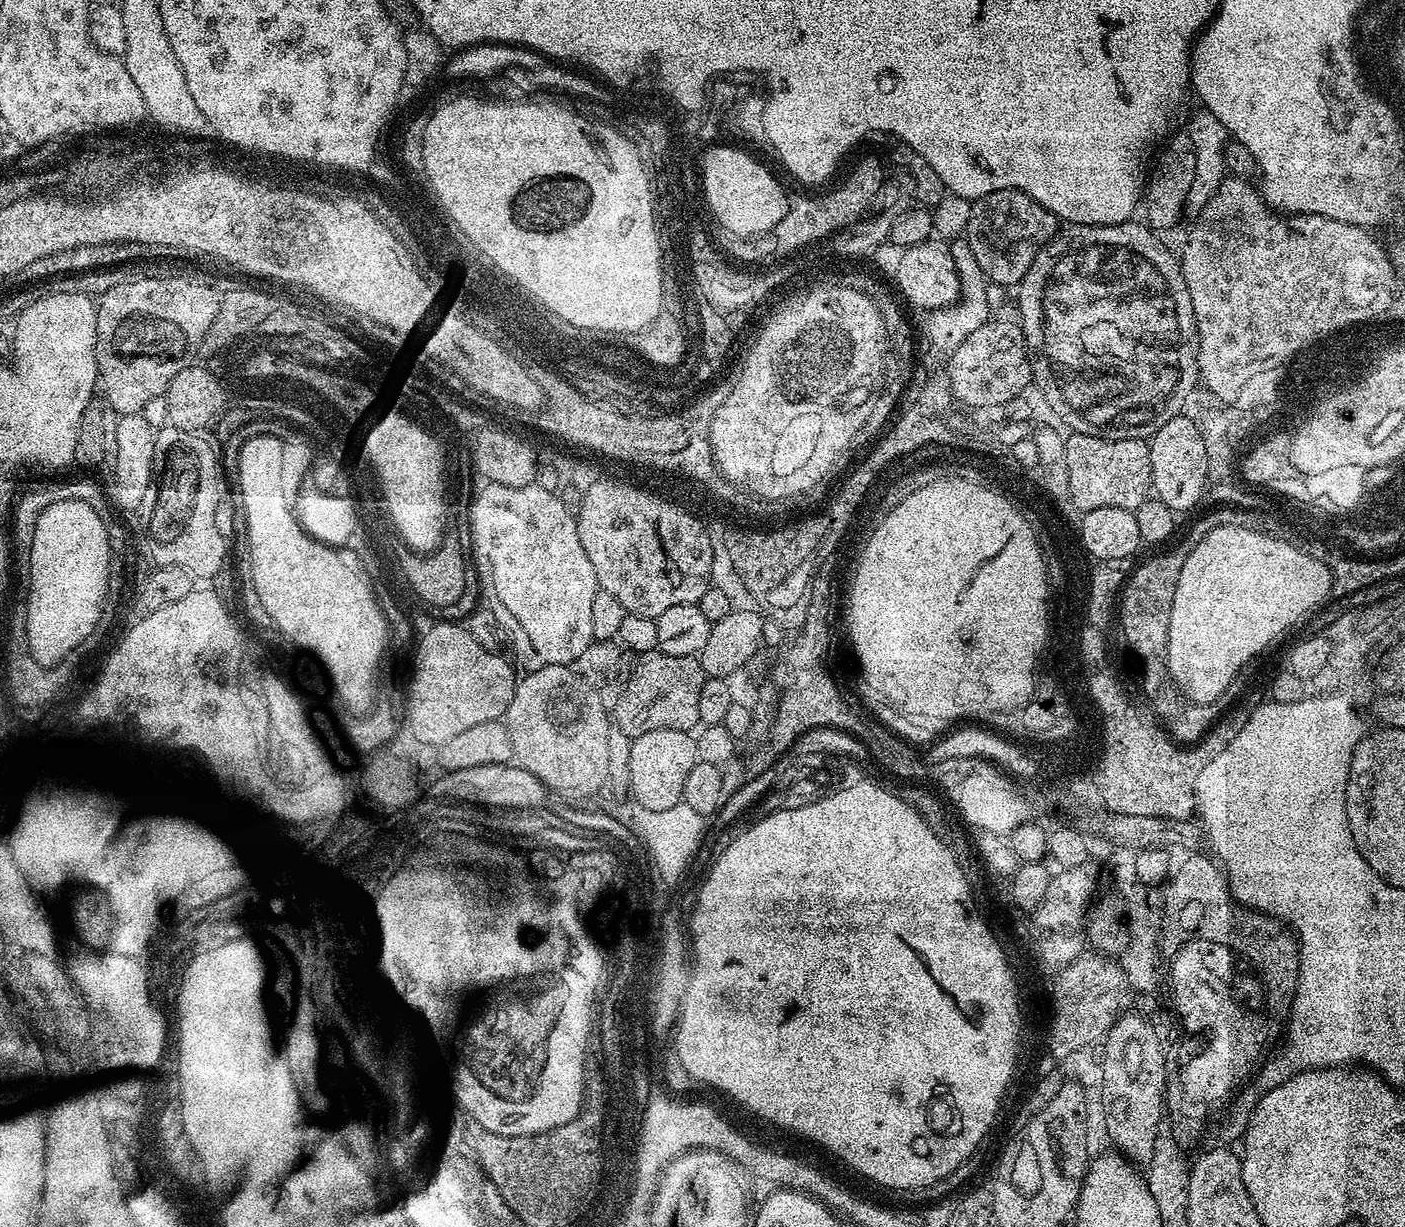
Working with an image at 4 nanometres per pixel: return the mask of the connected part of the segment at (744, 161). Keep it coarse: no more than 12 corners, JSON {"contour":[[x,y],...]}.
{"contour":[[743,147],[702,156],[719,220],[775,233],[789,193]]}

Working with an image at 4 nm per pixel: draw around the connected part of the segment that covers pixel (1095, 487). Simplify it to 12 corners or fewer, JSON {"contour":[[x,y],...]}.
{"contour":[[1148,440],[1064,442],[1071,507],[1135,510],[1152,492]]}

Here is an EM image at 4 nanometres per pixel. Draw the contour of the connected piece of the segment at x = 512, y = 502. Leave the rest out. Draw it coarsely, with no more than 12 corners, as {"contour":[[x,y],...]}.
{"contour":[[483,485],[472,550],[529,669],[593,642],[594,562],[549,488]]}

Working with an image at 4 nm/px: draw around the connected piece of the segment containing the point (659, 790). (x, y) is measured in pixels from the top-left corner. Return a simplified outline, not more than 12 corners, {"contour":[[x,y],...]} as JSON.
{"contour":[[692,732],[635,737],[630,796],[646,810],[683,801]]}

